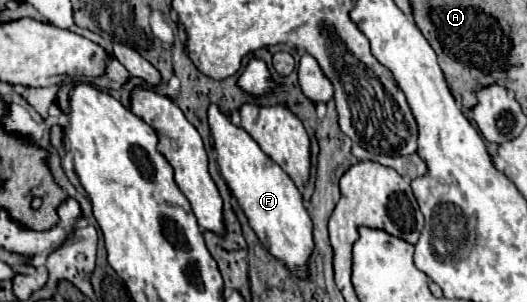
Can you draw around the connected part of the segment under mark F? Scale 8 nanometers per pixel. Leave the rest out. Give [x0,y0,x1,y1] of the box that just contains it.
[209,105,313,277]

